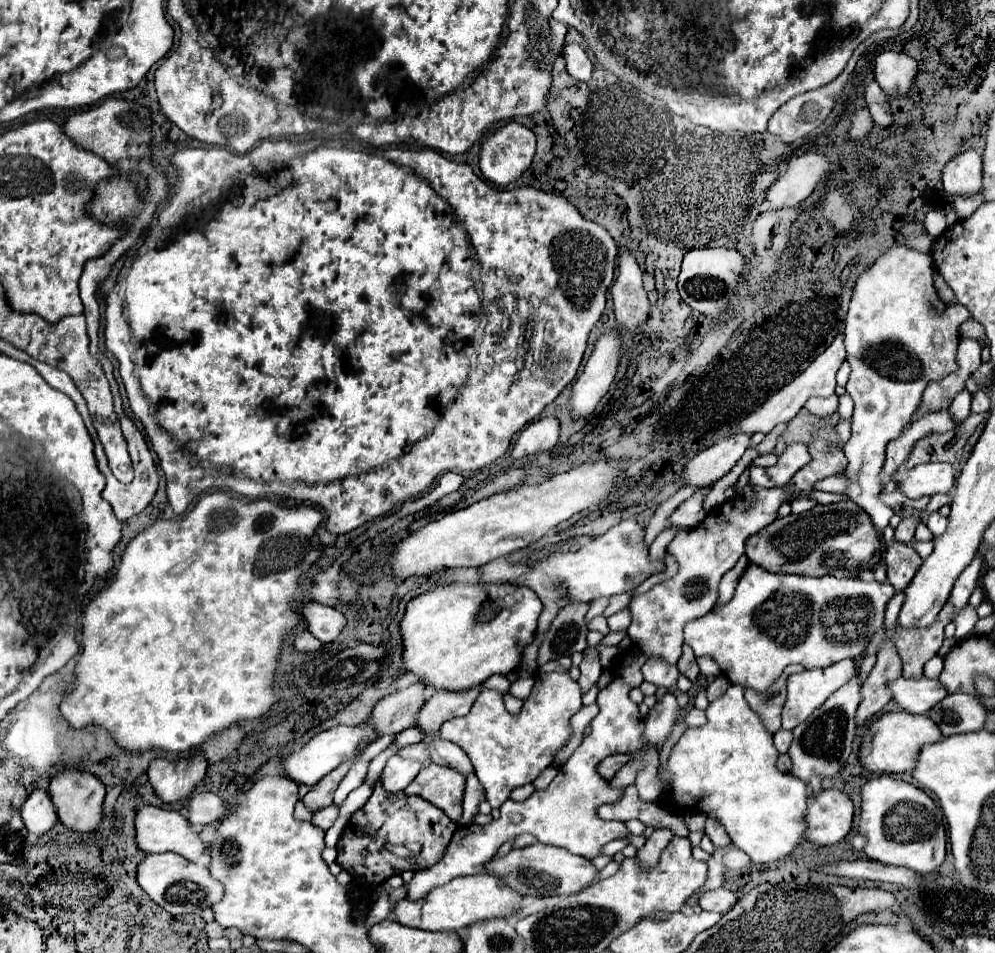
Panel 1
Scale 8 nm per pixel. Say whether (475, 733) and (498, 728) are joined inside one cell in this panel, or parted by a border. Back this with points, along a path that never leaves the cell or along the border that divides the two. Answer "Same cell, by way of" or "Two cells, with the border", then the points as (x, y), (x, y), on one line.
Same cell, by way of (486, 731)

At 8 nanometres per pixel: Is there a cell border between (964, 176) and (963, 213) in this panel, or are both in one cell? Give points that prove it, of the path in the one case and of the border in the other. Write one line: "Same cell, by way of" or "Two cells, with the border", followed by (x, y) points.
Two cells, with the border (954, 198), (956, 198), (957, 196), (970, 196), (982, 191)

